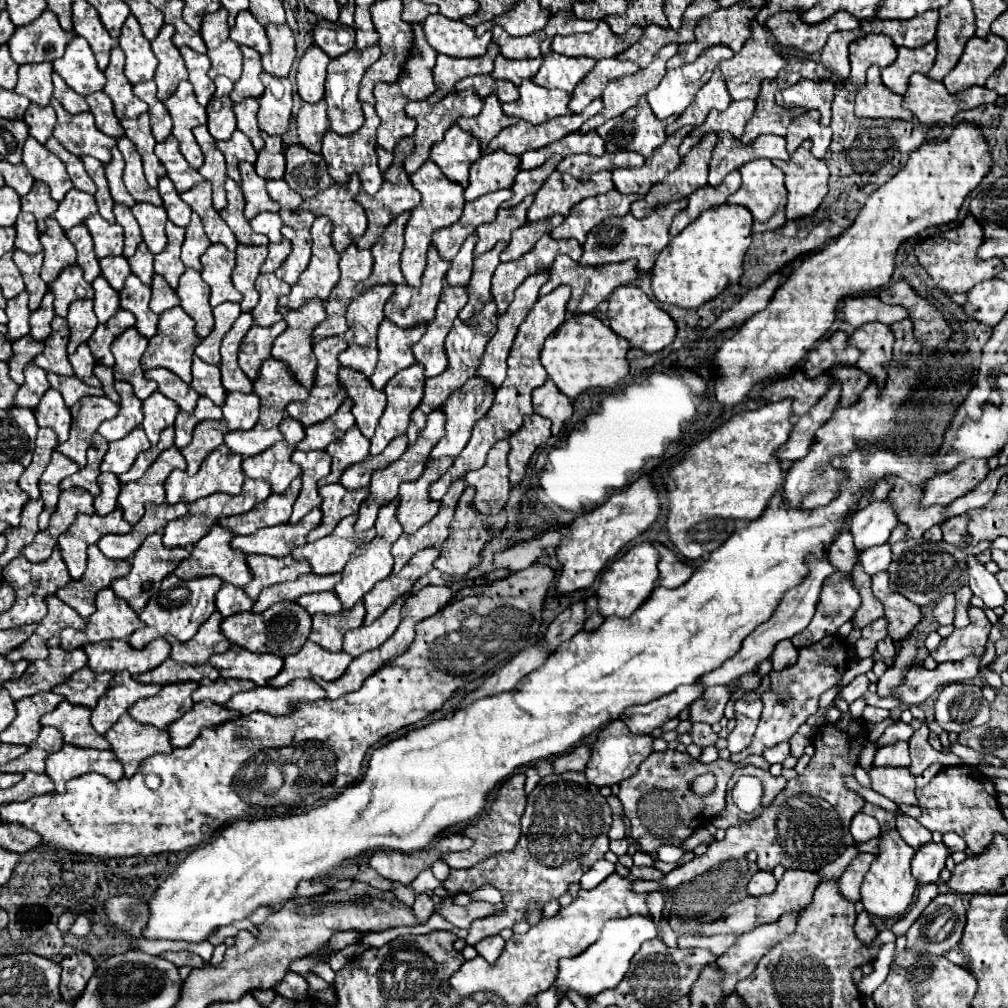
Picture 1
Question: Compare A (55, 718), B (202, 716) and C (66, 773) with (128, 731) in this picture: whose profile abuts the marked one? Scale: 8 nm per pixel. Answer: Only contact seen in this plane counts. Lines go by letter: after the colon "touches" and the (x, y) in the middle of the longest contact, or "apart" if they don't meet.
A: touches (107, 740)
B: touches (170, 740)
C: touches (118, 761)

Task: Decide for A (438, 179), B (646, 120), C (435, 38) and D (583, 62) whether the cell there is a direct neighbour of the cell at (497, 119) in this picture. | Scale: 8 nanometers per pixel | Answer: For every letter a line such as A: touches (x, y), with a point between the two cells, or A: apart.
A: apart
B: apart
C: apart
D: apart

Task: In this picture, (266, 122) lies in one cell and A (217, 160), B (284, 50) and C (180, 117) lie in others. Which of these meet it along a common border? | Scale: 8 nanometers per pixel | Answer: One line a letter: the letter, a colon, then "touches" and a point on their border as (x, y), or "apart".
A: apart
B: touches (274, 75)
C: apart

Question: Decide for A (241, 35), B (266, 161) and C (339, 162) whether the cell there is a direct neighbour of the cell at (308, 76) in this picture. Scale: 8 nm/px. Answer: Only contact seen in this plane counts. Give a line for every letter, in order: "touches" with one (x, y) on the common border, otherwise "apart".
A: apart
B: apart
C: apart

